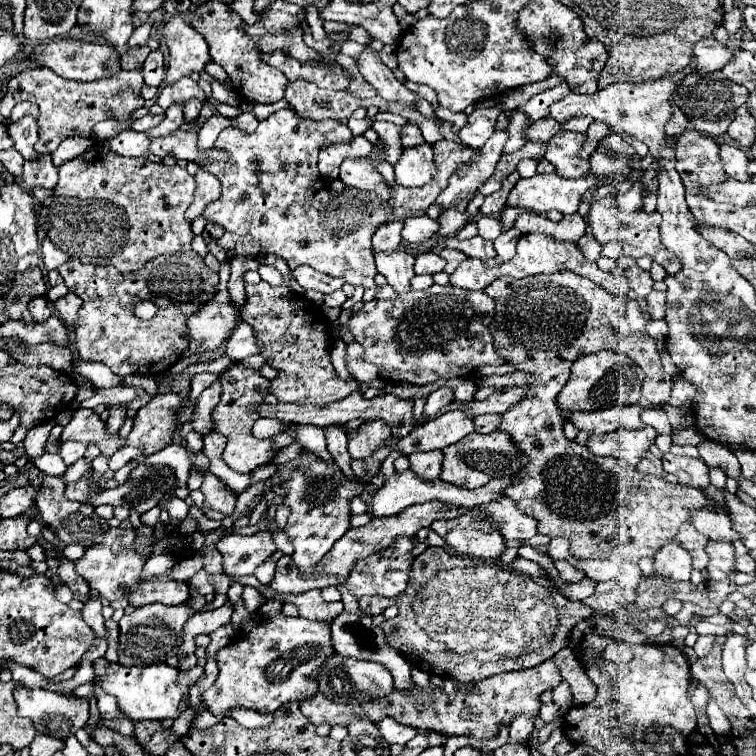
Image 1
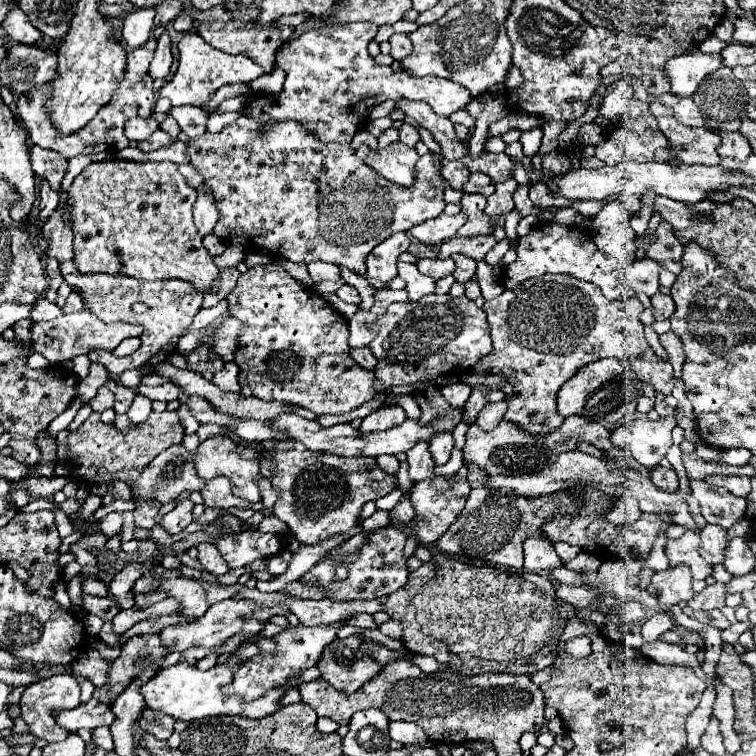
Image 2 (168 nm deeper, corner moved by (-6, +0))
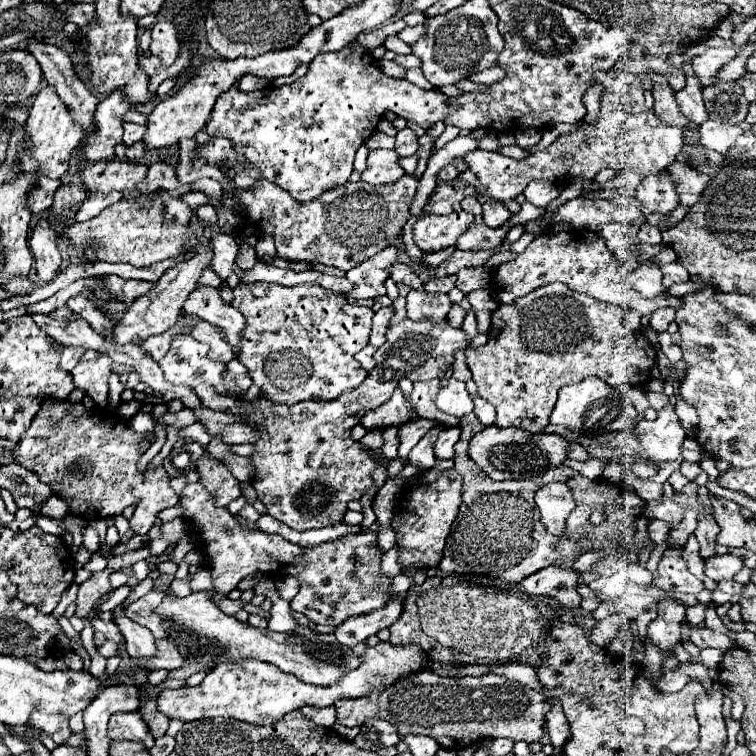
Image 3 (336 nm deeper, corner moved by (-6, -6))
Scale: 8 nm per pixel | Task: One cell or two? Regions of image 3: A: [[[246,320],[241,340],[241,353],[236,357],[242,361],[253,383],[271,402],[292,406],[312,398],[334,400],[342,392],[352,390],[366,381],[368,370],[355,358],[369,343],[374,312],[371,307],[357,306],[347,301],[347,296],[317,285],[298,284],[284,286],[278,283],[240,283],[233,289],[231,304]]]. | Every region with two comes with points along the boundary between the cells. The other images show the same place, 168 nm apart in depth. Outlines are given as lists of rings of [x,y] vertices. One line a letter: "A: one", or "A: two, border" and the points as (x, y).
A: one

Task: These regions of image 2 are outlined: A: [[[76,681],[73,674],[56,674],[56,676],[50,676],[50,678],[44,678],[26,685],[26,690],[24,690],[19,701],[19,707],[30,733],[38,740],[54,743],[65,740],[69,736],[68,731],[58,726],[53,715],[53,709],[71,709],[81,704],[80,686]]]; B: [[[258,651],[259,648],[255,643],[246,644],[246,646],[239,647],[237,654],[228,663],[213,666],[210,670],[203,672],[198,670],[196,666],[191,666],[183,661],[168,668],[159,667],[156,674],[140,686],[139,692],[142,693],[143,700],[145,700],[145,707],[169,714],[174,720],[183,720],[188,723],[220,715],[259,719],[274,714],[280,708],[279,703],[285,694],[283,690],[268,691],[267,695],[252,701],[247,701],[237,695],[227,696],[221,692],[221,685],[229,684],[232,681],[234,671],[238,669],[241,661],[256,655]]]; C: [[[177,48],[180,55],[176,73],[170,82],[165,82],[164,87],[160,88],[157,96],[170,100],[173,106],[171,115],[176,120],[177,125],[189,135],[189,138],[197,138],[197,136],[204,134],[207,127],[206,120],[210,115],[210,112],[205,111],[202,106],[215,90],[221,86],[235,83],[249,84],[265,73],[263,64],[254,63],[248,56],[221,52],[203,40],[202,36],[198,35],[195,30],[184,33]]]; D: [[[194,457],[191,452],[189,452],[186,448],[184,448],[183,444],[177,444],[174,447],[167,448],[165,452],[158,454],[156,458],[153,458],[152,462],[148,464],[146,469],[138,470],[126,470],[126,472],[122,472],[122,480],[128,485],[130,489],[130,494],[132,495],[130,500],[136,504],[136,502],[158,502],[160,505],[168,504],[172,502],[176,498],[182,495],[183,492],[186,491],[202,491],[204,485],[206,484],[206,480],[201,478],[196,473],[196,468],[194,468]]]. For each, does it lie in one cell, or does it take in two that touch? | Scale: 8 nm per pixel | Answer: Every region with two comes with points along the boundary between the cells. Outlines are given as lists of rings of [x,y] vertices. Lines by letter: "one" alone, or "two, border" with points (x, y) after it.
A: one
B: one
C: two, border (173, 107), (182, 104), (193, 104), (201, 107)
D: one

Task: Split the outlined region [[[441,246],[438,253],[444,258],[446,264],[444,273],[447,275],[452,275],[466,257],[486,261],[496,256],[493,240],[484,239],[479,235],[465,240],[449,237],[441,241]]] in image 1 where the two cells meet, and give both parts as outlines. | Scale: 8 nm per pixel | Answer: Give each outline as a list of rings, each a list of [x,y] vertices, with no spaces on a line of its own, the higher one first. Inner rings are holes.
[[[479,235],[465,240],[449,237],[441,241],[441,246],[449,249],[456,249],[459,252],[463,252],[467,257],[476,258],[480,261],[486,261],[486,259],[492,259],[496,256],[493,240],[484,239]]]
[[[445,247],[440,248],[440,250],[438,250],[438,253],[442,258],[444,258],[446,264],[444,267],[444,273],[447,275],[452,275],[467,257],[463,252]]]

